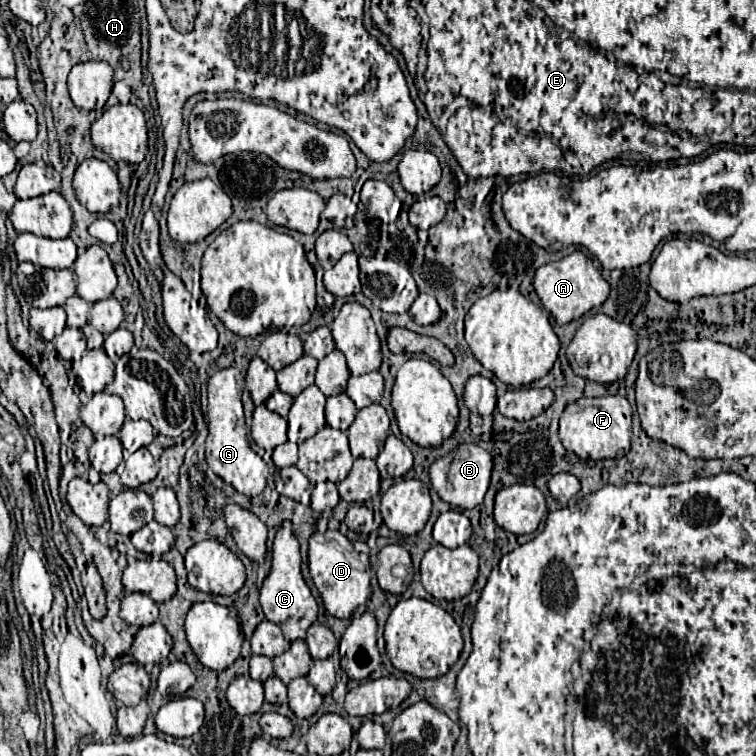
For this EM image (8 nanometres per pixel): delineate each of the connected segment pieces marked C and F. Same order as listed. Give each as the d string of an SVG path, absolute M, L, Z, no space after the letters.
M282 520L282 524L276 530L274 544L272 544L272 568L262 584L260 604L262 604L266 620L278 624L288 642L306 638L306 630L316 622L316 616L318 616L318 604L302 578L300 564L302 564L300 542L294 534L294 526L290 520Z
M604 396L604 398L580 398L566 406L560 418L558 432L564 448L574 452L584 460L604 460L620 458L630 450L632 436L632 408L624 396Z

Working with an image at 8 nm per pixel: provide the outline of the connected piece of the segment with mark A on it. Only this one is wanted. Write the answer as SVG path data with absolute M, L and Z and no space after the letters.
M576 250L558 262L540 266L534 276L534 290L540 296L544 308L556 318L556 324L568 324L572 320L578 320L588 310L602 306L610 294L610 284L598 272L592 260L580 250Z

